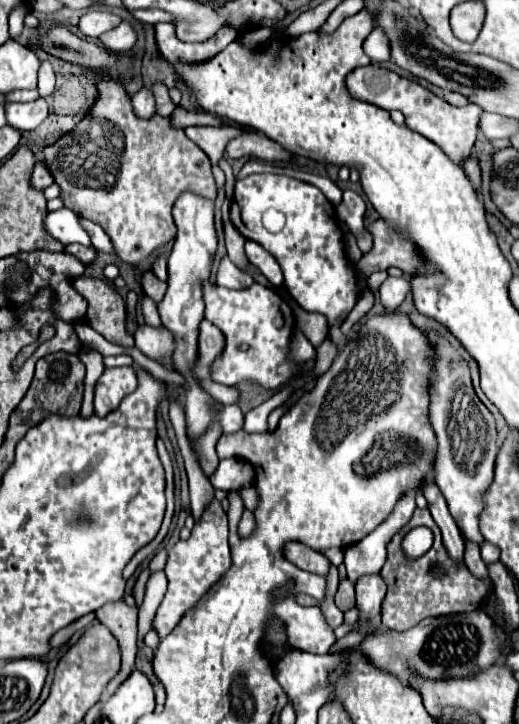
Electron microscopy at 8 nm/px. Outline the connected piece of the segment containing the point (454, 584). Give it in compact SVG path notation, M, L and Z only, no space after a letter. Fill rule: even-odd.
M416 509L412 519L390 539L388 557L386 557L386 563L380 573L382 573L384 583L388 585L388 593L386 593L384 609L382 609L384 625L390 629L396 629L396 631L406 631L406 629L418 625L426 617L474 611L480 607L480 603L486 595L486 585L488 585L486 581L478 581L476 577L472 577L466 567L462 567L462 565L458 567L454 561L450 561L450 557L446 555L446 549L442 545L440 529L434 523L428 509ZM420 525L426 525L434 533L434 545L426 555L418 557L416 561L408 561L400 549L400 541L410 529L420 527ZM432 569L440 569L442 575L436 577L432 573Z

